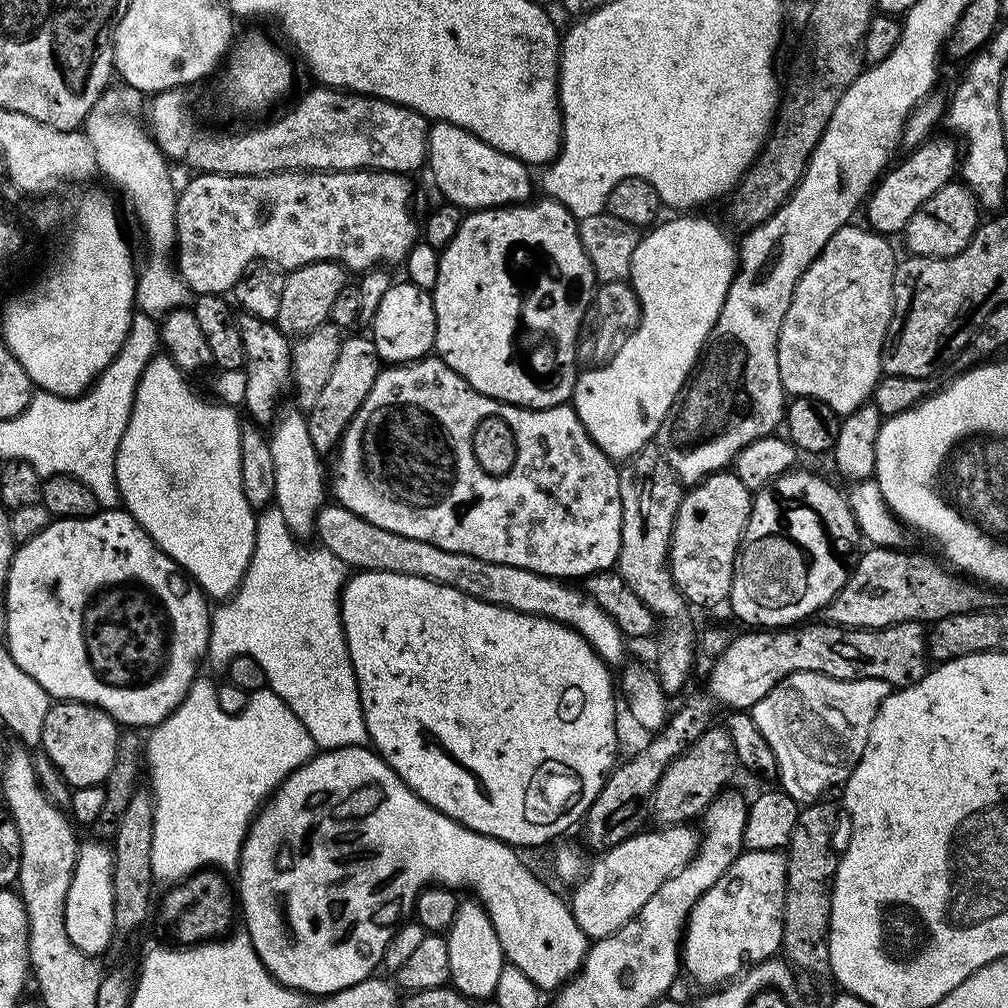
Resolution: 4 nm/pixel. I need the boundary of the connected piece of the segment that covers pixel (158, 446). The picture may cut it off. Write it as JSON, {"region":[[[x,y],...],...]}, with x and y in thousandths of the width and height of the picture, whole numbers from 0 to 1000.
{"region":[[[156,351],[151,358],[141,367],[141,375],[137,379],[137,387],[133,391],[133,403],[129,411],[129,419],[125,423],[125,431],[121,431],[121,438],[117,438],[115,451],[115,477],[119,487],[119,495],[127,511],[132,512],[145,526],[150,536],[160,544],[177,563],[183,564],[202,590],[214,597],[222,597],[233,591],[234,584],[238,582],[240,573],[248,562],[248,554],[252,550],[252,534],[254,533],[255,509],[244,498],[244,490],[240,490],[240,454],[238,453],[238,422],[239,414],[234,414],[235,406],[226,404],[219,399],[201,397],[196,390],[190,389],[186,381],[184,370],[174,361],[166,351]]]}

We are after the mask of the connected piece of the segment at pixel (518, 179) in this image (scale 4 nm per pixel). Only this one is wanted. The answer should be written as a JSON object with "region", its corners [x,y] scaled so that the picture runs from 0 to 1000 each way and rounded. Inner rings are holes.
{"region":[[[433,121],[426,126],[423,167],[429,170],[430,181],[440,193],[438,195],[461,208],[518,202],[530,194],[525,164],[498,149],[490,149],[490,145],[449,123]]]}

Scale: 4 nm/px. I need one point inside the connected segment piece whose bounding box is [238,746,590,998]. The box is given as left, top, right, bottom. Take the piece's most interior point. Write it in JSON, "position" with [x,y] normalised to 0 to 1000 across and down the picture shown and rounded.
{"position":[331,852]}

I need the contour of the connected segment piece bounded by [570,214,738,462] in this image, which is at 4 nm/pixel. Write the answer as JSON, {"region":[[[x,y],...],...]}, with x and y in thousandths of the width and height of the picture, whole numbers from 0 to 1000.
{"region":[[[694,212],[672,213],[675,214],[672,218],[663,218],[660,222],[658,220],[652,221],[646,229],[636,233],[635,243],[629,248],[627,268],[625,271],[625,281],[628,288],[631,289],[632,296],[635,297],[635,322],[619,334],[618,340],[611,346],[611,350],[608,351],[607,356],[593,365],[584,365],[576,368],[571,374],[571,385],[567,389],[565,400],[571,406],[577,423],[581,423],[581,427],[585,431],[587,438],[611,458],[622,457],[623,453],[644,443],[645,438],[650,434],[653,426],[655,426],[655,420],[659,418],[660,411],[665,407],[667,400],[671,398],[671,393],[674,391],[675,386],[678,385],[684,373],[687,372],[690,359],[694,356],[694,349],[698,346],[698,340],[702,338],[702,332],[706,330],[706,324],[709,323],[712,312],[716,308],[716,300],[720,300],[720,292],[724,288],[726,277],[730,274],[732,246],[728,238],[726,242],[725,236],[708,219],[697,218],[696,215],[690,213]]]}

